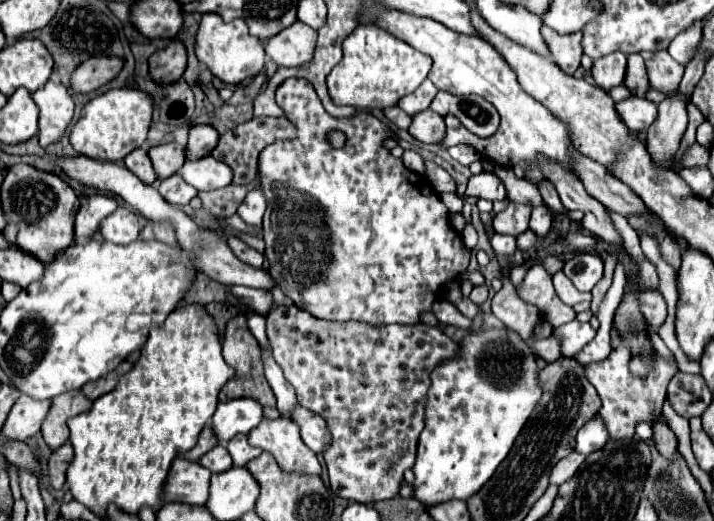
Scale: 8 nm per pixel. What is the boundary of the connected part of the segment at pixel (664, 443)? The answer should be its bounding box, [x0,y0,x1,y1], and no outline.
[653,418,677,458]

